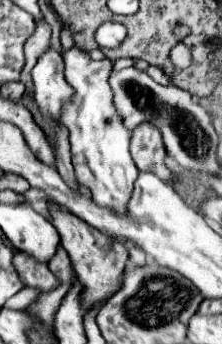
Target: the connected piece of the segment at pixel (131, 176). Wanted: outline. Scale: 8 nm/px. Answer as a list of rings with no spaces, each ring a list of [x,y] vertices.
[[[74,45],[62,54],[67,83],[75,89],[71,103],[65,105],[63,125],[69,129],[71,143],[71,161],[79,185],[85,185],[93,201],[99,207],[111,209],[117,217],[127,217],[127,203],[133,191],[133,183],[139,175],[139,169],[129,155],[129,137],[131,131],[125,129],[121,117],[113,107],[113,93],[107,83],[111,75],[111,61],[93,61],[86,51]]]

